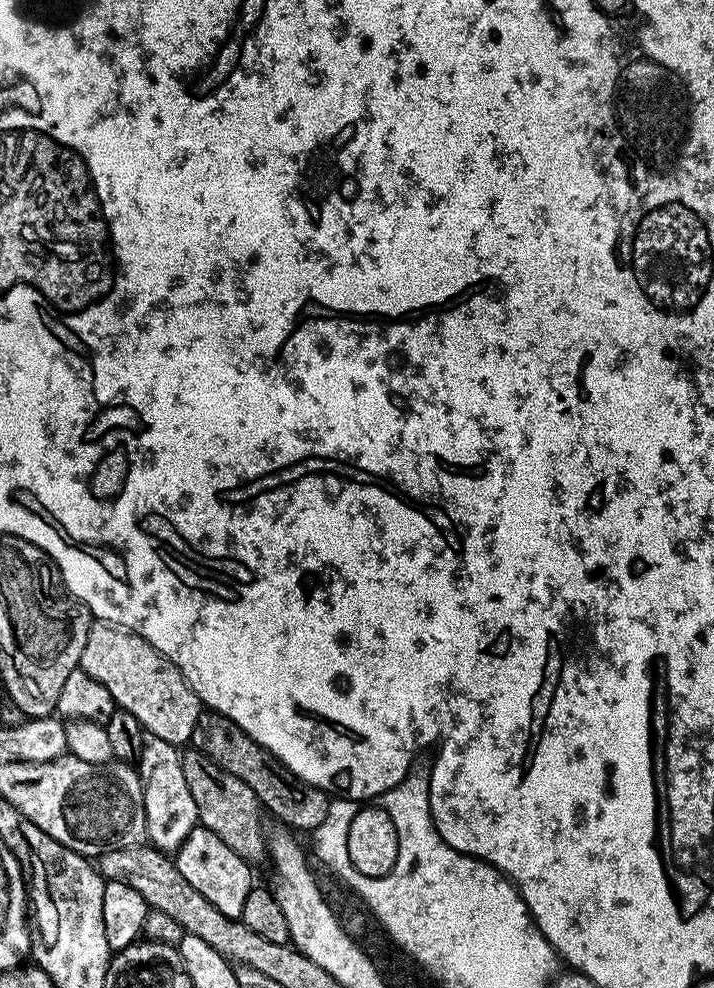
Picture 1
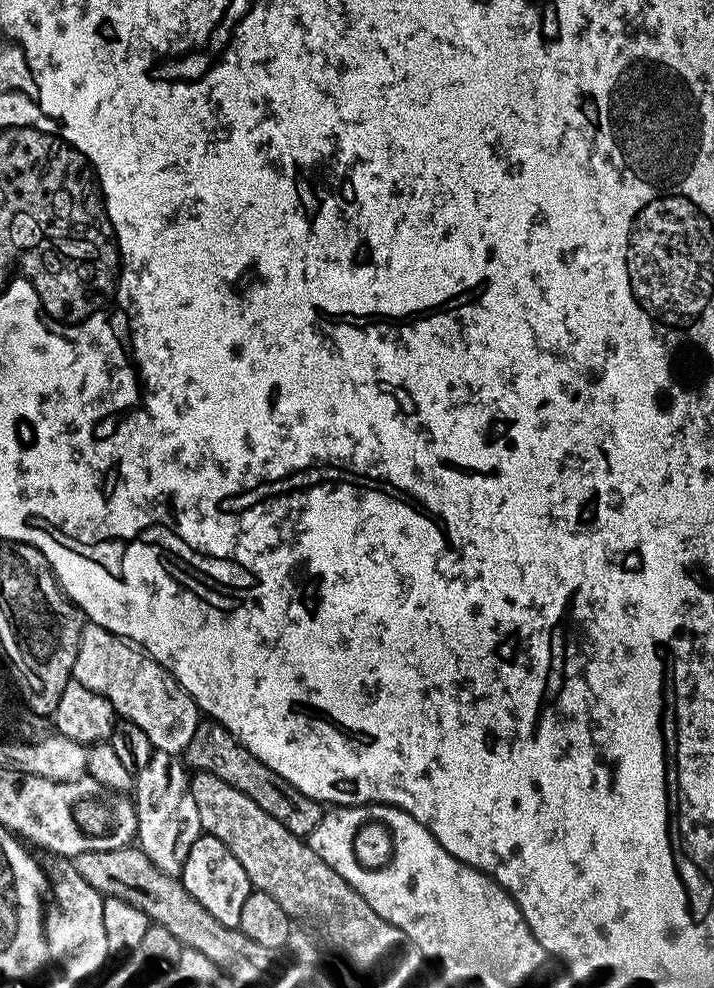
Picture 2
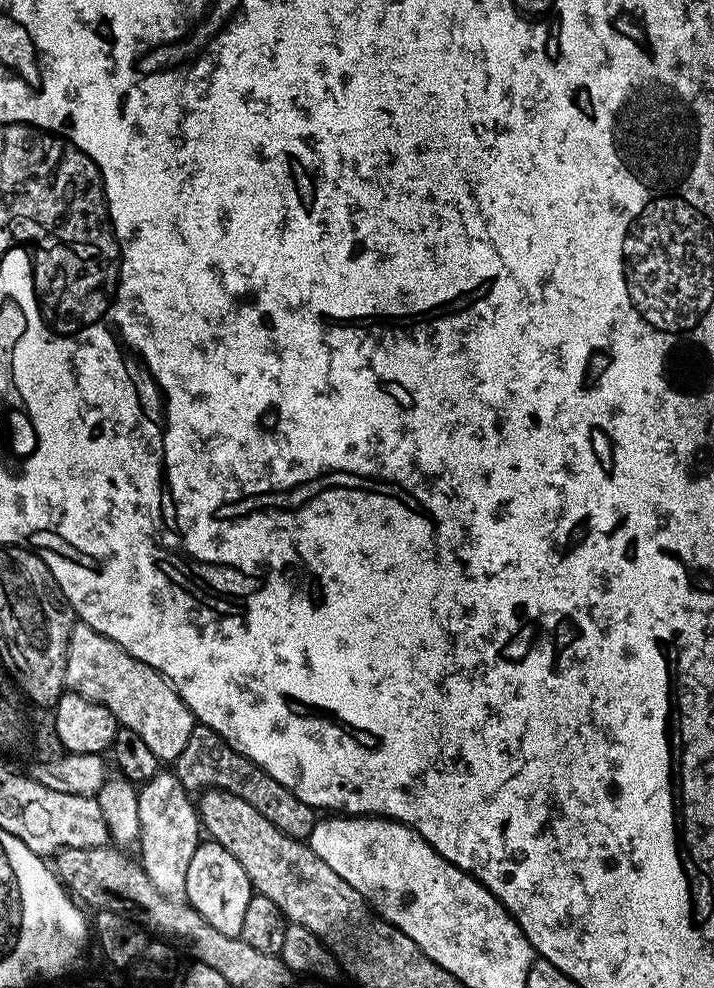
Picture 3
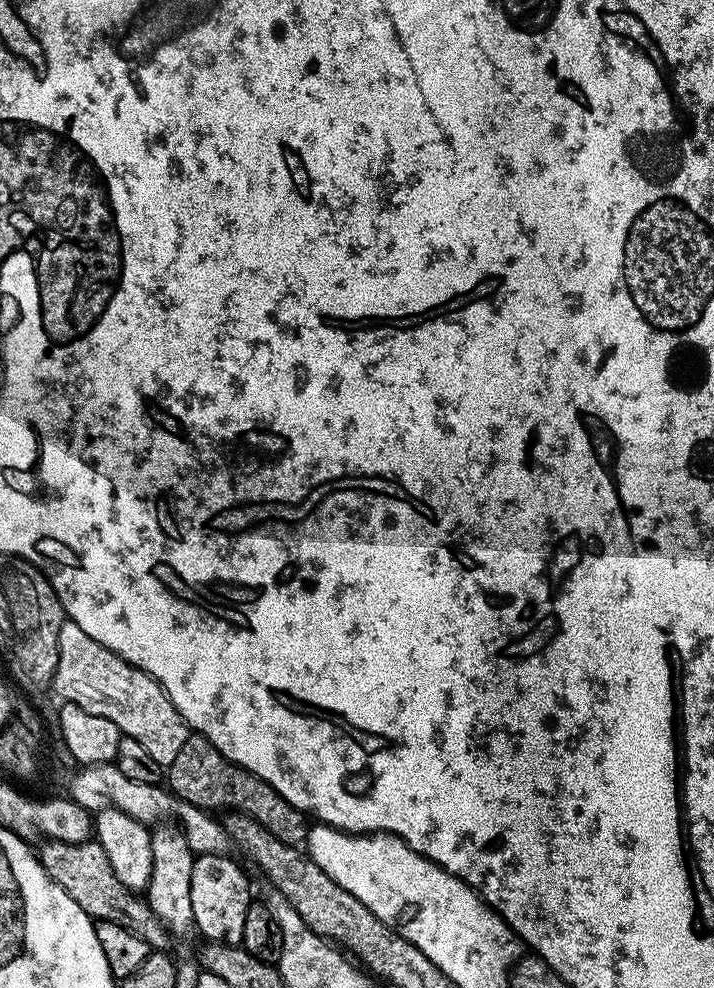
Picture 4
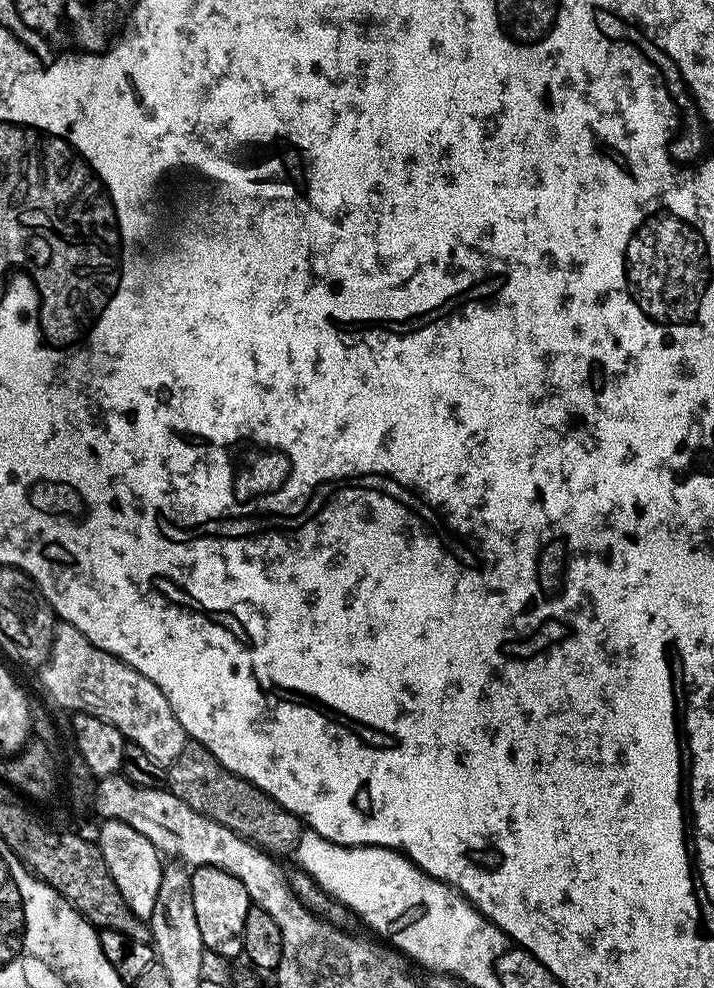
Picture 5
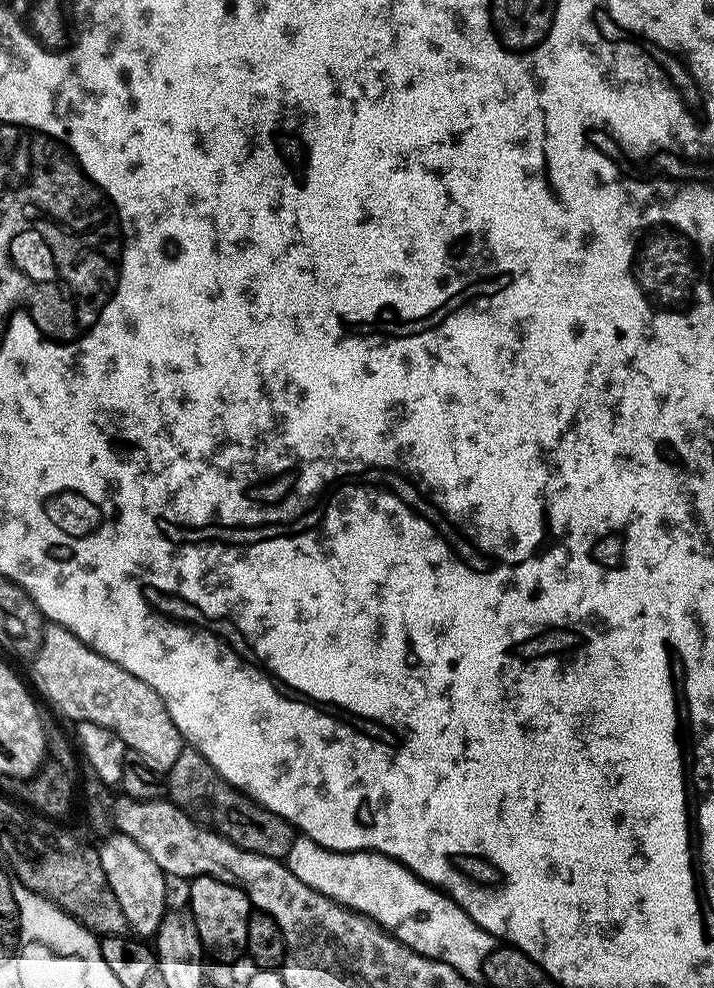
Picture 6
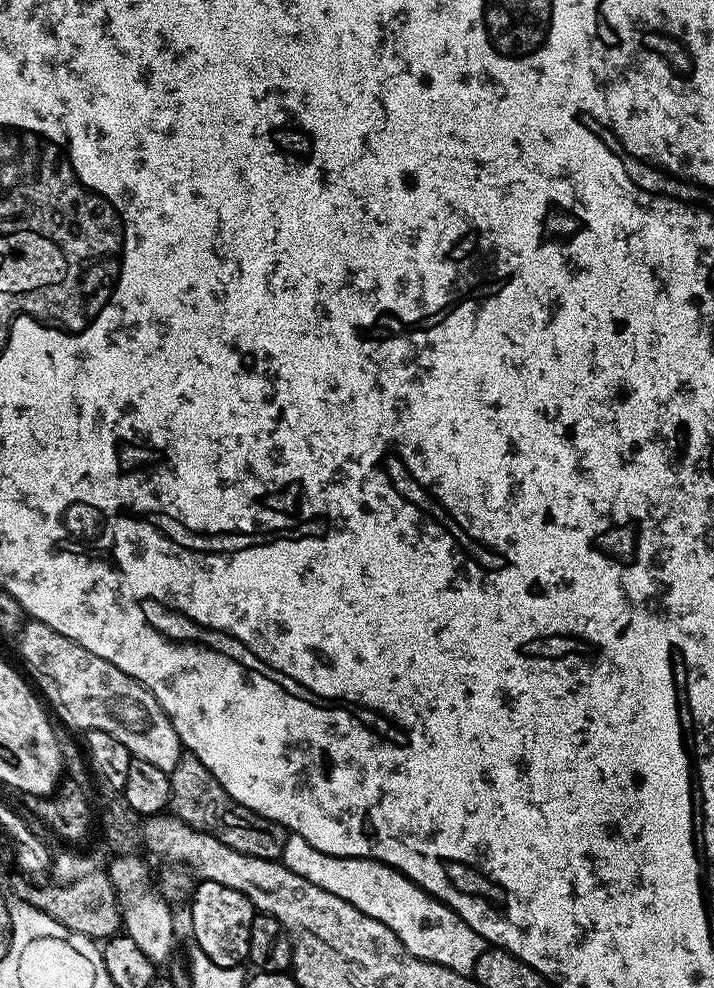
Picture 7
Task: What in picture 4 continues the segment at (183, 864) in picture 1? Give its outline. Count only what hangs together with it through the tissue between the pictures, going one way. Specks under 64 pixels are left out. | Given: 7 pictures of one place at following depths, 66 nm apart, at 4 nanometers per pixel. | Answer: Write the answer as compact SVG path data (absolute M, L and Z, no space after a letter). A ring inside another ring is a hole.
M215 852L214 854L200 854L193 859L190 874L190 906L194 906L194 928L201 932L205 941L213 944L242 945L242 926L246 923L246 910L253 903L254 896L248 889L248 880L244 872L231 860L231 855Z

